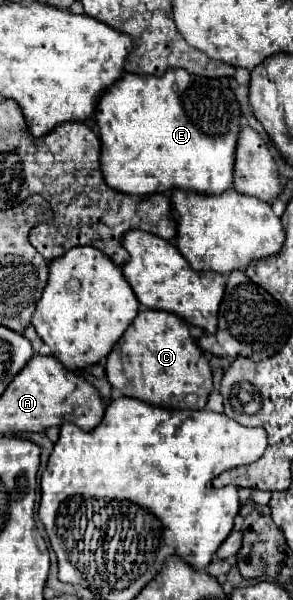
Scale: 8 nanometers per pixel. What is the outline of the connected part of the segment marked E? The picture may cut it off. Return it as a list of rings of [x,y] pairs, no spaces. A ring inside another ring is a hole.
[[[168,68],[162,76],[138,76],[138,74],[124,74],[116,84],[112,84],[104,96],[100,98],[96,106],[96,122],[100,128],[100,140],[102,140],[102,174],[106,184],[112,190],[124,192],[124,194],[170,194],[172,190],[186,190],[186,192],[198,192],[198,194],[222,194],[232,188],[234,182],[234,156],[236,156],[236,144],[238,144],[238,132],[240,132],[240,120],[242,112],[236,102],[234,92],[230,86],[224,86],[218,78],[200,78],[194,74],[188,74],[184,68]]]

